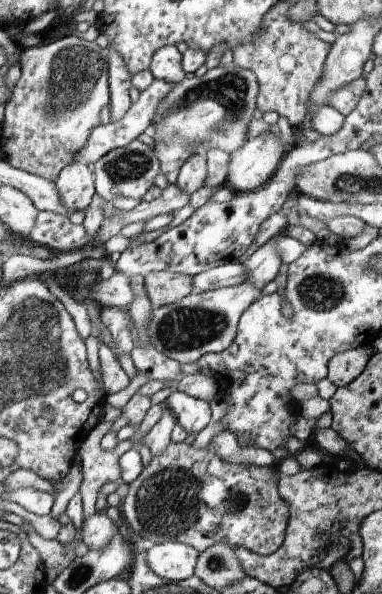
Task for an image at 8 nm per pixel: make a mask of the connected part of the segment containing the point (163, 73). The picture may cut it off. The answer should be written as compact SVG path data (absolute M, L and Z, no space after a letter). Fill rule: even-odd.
M163 46L153 54L149 70L156 80L163 80L170 84L179 83L186 78L181 60L182 55L176 46Z

